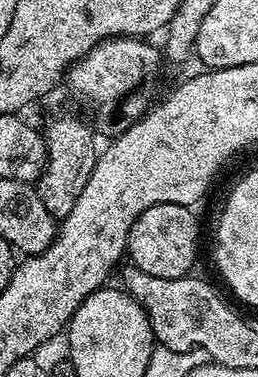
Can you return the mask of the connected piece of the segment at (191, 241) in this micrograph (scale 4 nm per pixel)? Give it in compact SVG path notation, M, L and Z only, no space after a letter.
M158 202L156 206L145 208L141 216L131 225L125 247L126 257L130 265L137 267L141 272L158 278L185 278L192 273L195 266L195 257L199 254L199 222L195 219L196 211L189 206Z

